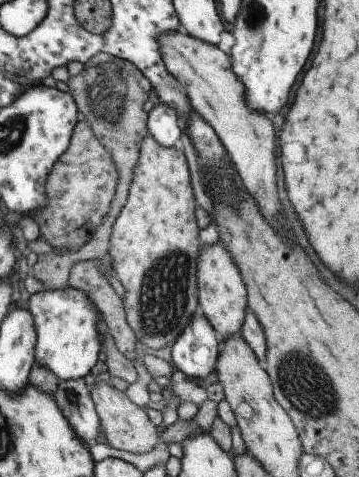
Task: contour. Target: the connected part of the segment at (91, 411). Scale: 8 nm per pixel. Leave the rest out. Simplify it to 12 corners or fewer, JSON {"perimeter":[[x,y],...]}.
{"perimeter":[[83,378],[59,381],[54,401],[90,449],[101,423]]}

